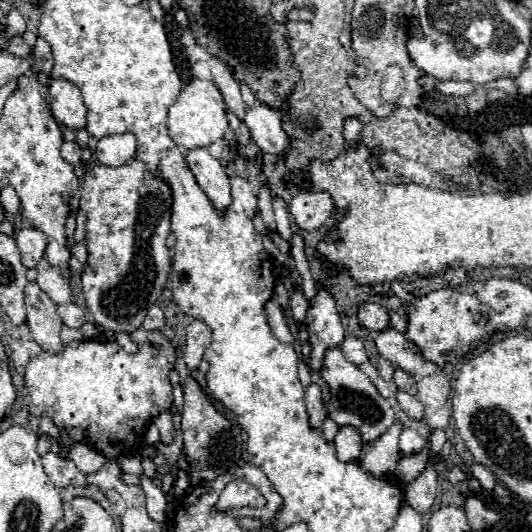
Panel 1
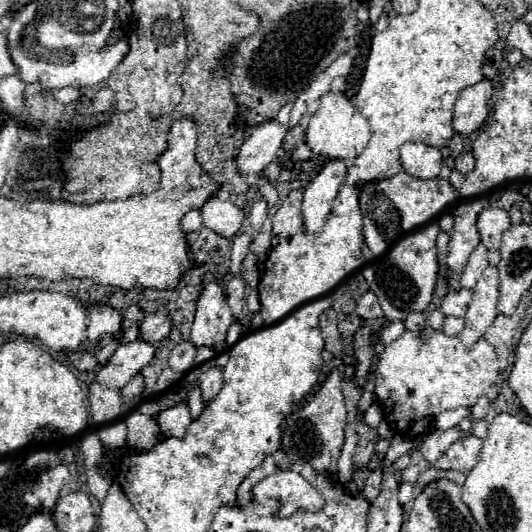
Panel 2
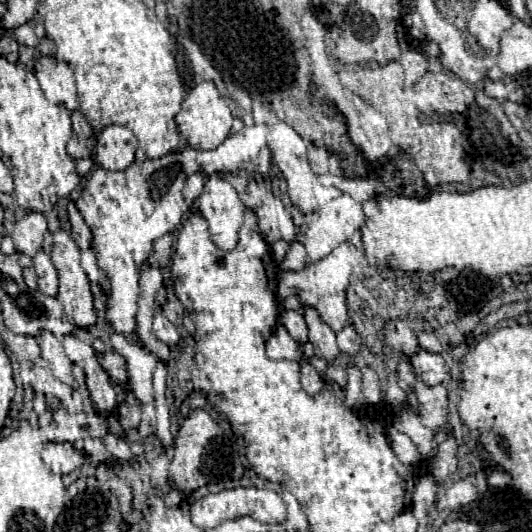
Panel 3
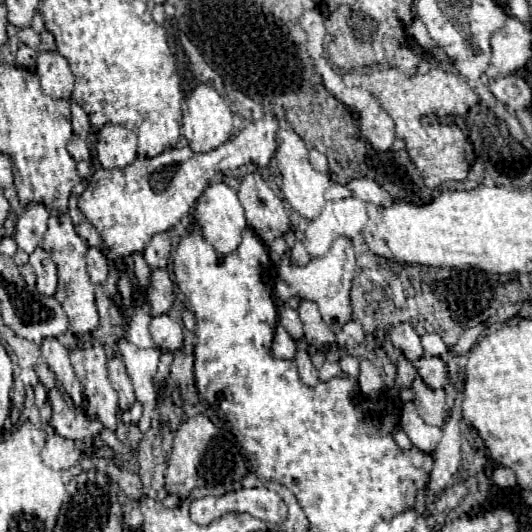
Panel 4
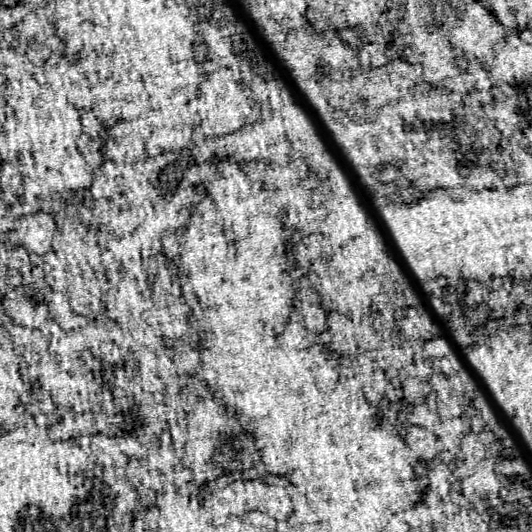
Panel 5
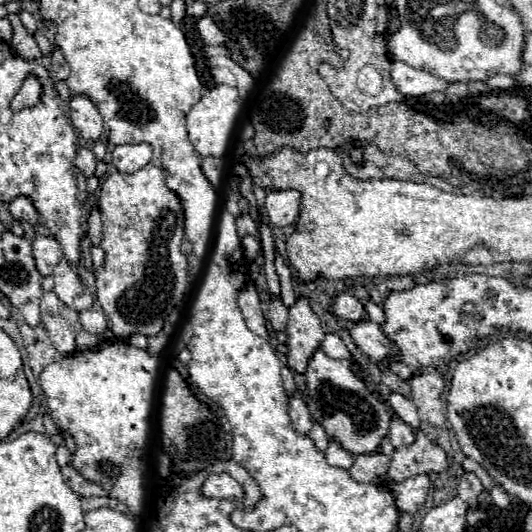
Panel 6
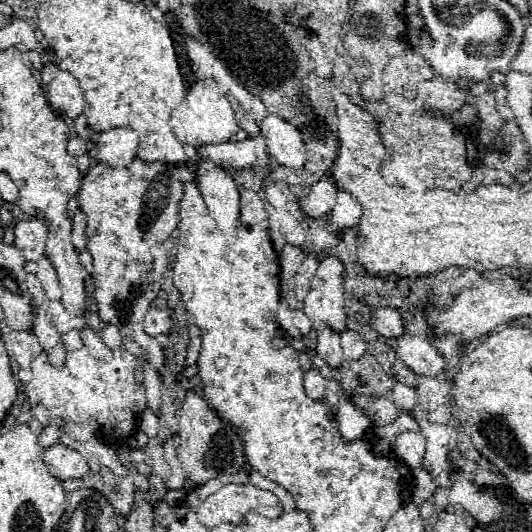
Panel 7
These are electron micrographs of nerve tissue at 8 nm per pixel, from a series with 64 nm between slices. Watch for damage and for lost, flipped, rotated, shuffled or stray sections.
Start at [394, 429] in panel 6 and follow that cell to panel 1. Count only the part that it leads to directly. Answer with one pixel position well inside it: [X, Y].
[411, 444]

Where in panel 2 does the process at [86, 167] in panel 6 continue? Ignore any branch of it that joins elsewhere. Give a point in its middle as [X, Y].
[465, 162]

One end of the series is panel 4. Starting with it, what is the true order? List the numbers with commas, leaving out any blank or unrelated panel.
4, 3, 5, 7, 2, 1, 6

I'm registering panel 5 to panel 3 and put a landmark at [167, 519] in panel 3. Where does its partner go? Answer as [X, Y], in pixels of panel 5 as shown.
[175, 513]

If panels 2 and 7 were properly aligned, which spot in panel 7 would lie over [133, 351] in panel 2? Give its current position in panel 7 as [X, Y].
[402, 342]

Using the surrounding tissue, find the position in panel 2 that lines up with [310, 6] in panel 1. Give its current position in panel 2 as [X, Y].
[224, 12]

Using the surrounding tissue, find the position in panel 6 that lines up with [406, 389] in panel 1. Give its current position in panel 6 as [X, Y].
[397, 386]

